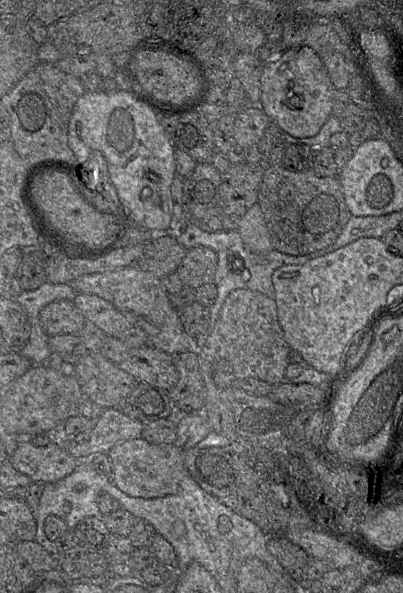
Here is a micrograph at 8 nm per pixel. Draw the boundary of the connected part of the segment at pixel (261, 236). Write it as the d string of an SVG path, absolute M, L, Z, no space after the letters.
M258 202L240 217L238 232L244 245L254 253L266 253L274 249Z

